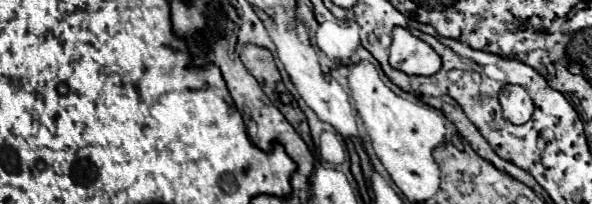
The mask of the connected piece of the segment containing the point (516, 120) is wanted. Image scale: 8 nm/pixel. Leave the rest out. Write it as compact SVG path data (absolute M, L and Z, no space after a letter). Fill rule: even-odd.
M504 85L500 91L500 105L508 121L514 125L528 123L534 113L534 103L520 85Z

